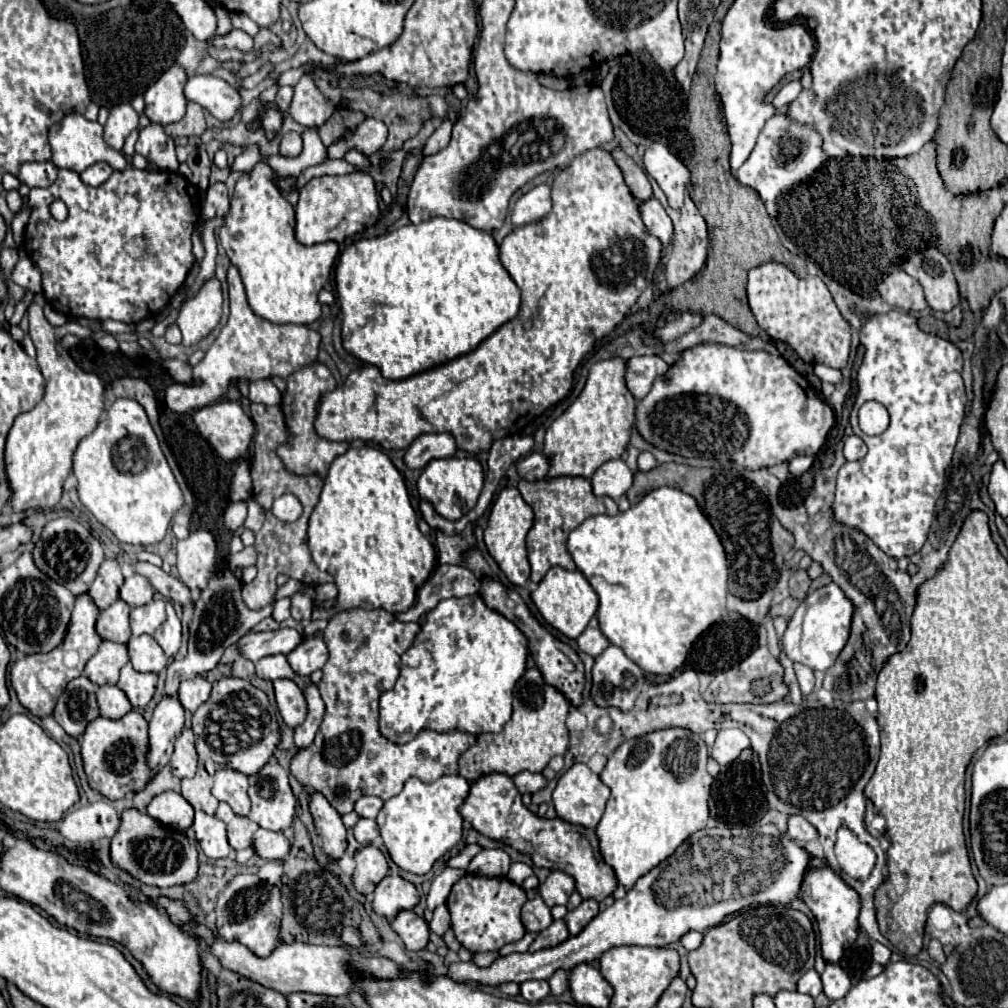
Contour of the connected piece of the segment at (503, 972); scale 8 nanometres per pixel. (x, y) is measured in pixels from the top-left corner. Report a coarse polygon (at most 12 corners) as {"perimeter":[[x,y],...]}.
{"perimeter":[[775,825],[701,829],[581,933],[457,983],[551,979],[615,945],[667,947],[799,895]]}

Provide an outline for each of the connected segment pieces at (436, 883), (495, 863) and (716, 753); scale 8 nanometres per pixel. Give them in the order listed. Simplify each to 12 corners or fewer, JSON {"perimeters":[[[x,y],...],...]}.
{"perimeters":[[[445,869],[431,883],[427,907],[433,911],[447,901],[461,869]],[[483,849],[467,867],[475,875],[503,877],[511,859],[503,849]],[[721,729],[711,749],[727,765],[751,745],[741,729]]]}

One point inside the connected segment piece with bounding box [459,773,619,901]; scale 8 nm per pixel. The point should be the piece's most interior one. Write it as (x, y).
(493, 806)

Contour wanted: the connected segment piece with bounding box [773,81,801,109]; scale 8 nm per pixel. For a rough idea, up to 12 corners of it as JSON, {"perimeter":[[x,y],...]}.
{"perimeter":[[791,81],[779,89],[773,105],[777,109],[799,95],[801,83]]}

